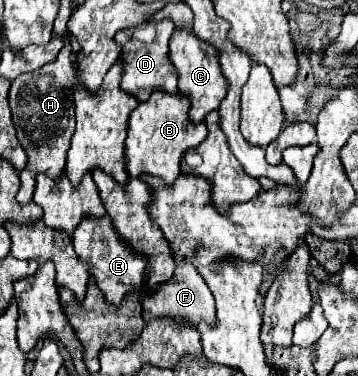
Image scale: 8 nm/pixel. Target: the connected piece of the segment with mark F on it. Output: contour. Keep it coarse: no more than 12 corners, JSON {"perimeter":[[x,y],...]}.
{"perimeter":[[195,266],[141,298],[143,320],[213,322],[215,300]]}

